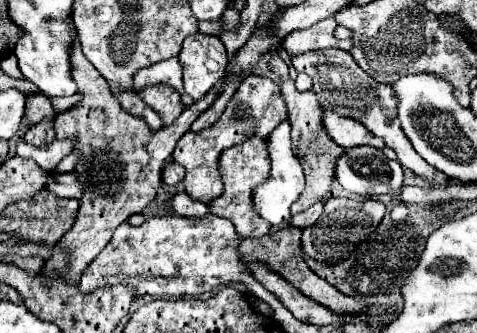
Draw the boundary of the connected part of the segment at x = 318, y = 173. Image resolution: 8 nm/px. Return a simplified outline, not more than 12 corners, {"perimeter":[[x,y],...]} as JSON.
{"perimeter":[[279,56],[293,152],[307,180],[291,214],[329,194],[339,148],[325,136],[313,92],[299,92]]}

